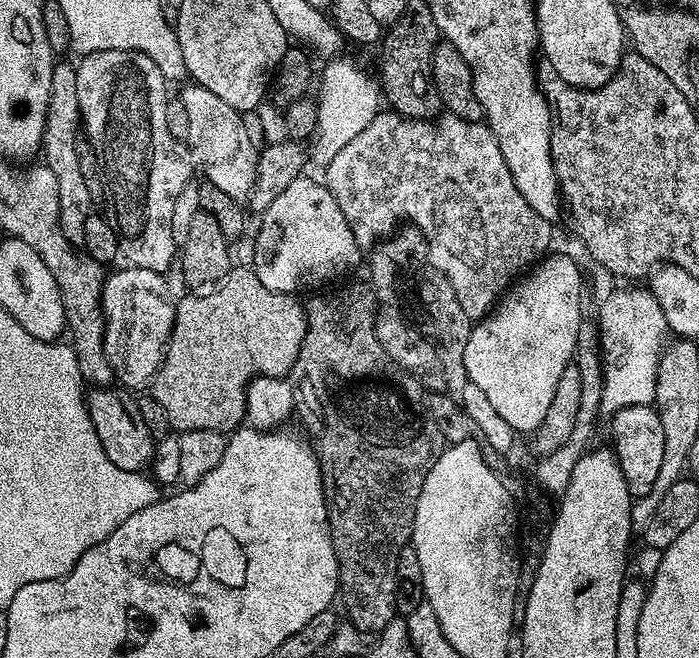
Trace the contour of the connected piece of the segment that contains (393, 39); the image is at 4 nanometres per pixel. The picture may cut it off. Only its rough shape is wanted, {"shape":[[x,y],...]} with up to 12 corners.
{"shape":[[435,24],[382,36],[382,92],[402,116],[428,112]]}

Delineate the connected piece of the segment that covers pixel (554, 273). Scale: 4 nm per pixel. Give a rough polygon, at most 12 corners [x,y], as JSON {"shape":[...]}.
{"shape":[[545,255],[473,327],[466,374],[535,433],[573,363],[580,268]]}

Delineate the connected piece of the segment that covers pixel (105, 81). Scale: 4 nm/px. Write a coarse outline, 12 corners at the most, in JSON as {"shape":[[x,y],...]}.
{"shape":[[144,52],[75,65],[131,267],[167,273],[194,156]]}

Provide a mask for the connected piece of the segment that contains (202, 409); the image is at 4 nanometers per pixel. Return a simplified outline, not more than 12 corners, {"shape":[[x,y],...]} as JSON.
{"shape":[[233,267],[184,294],[150,385],[177,433],[235,432],[297,367],[295,295]]}

